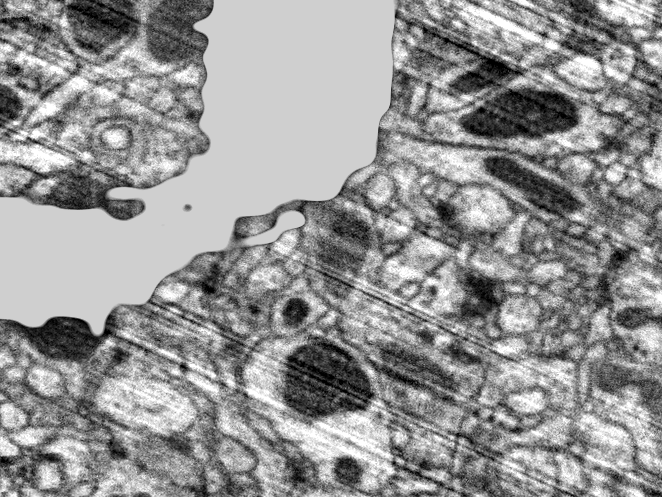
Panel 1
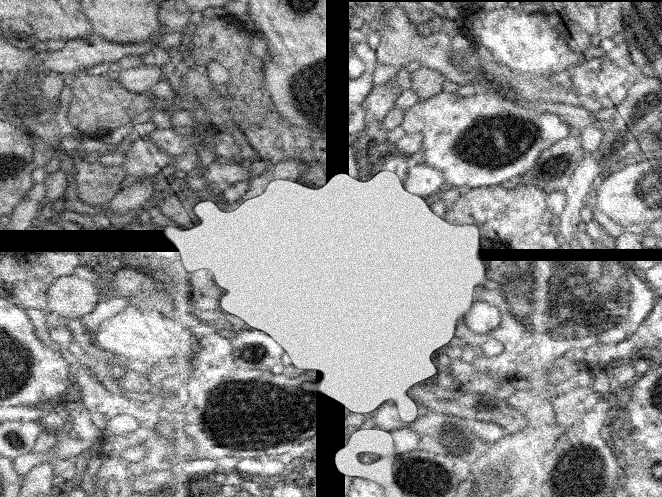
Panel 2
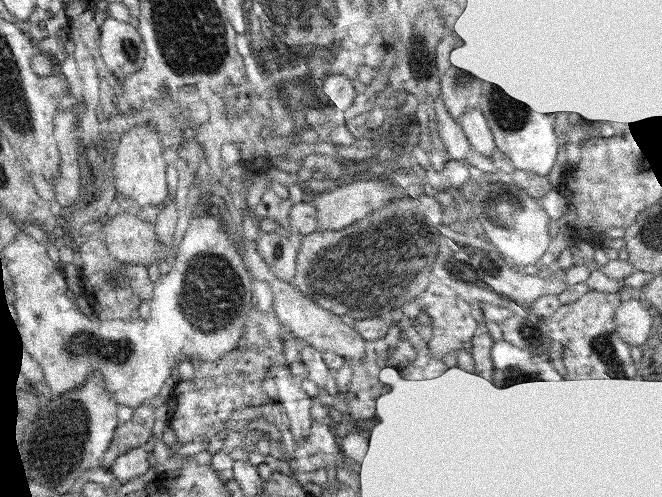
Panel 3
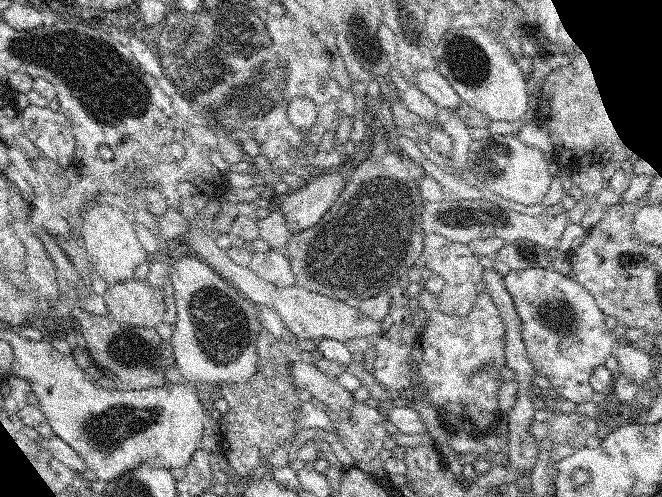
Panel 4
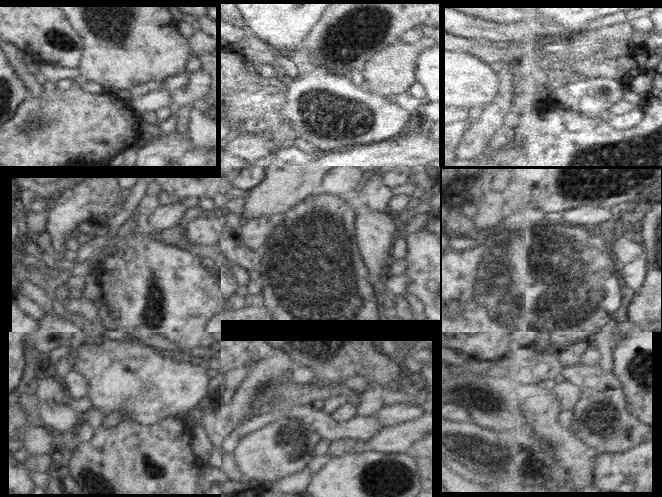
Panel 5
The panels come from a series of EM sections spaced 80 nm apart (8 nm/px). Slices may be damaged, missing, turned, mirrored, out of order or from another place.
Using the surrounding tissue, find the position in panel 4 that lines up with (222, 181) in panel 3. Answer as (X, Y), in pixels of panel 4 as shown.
(189, 216)

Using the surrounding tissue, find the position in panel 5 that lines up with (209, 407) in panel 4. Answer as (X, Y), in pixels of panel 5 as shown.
(273, 59)

